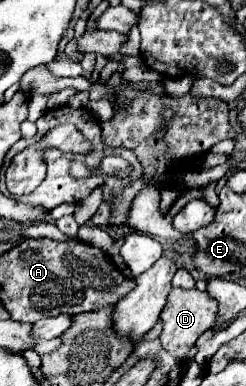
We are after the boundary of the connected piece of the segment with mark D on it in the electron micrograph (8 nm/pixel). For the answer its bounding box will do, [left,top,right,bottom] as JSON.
[161,288,217,360]

